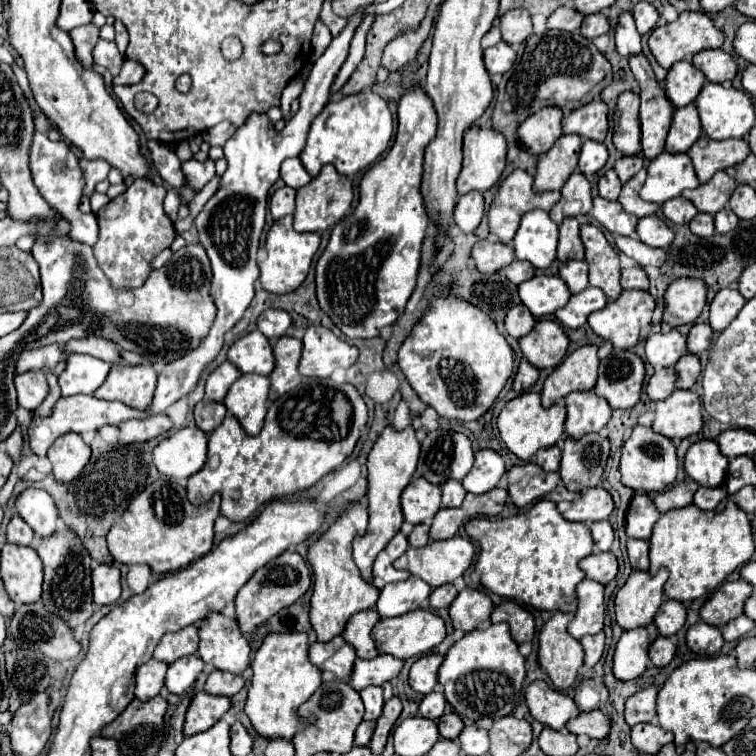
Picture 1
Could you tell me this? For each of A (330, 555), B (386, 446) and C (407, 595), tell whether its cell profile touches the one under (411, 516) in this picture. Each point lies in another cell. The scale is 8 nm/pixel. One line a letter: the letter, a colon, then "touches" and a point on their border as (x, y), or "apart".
A: apart
B: touches (400, 500)
C: apart

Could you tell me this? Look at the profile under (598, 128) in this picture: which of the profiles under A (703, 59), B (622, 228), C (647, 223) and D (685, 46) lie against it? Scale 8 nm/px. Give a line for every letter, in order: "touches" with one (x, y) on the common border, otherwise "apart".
A: apart
B: apart
C: apart
D: apart

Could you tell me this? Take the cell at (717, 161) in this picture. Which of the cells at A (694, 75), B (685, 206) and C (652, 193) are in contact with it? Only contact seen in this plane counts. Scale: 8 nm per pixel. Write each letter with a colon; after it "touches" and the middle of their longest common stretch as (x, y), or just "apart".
A: apart
B: apart
C: touches (693, 167)

